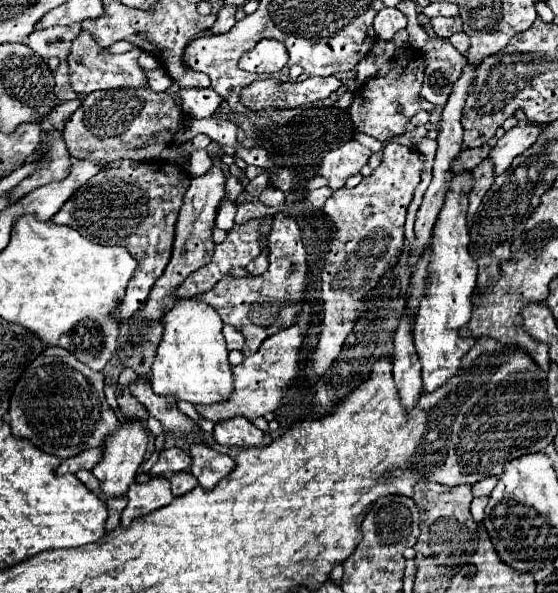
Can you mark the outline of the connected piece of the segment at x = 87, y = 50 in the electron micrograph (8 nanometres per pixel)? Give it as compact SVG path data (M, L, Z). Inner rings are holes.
M80 32L74 42L72 42L72 50L68 54L68 66L70 66L70 84L76 92L80 94L90 94L94 90L110 90L110 88L138 88L138 86L146 86L148 80L144 76L144 70L138 66L138 56L140 56L140 48L132 48L130 52L124 54L106 54L106 48L100 48L100 44L96 40L92 40L92 36L88 32Z

